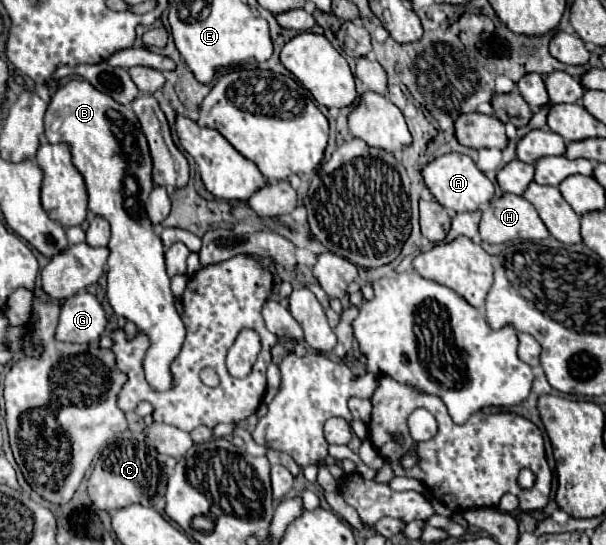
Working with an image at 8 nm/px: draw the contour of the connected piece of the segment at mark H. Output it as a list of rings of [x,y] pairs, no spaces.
[[[511,193],[491,201],[491,205],[483,211],[479,233],[487,243],[549,237],[549,231],[535,207],[527,199]]]

